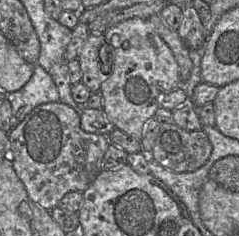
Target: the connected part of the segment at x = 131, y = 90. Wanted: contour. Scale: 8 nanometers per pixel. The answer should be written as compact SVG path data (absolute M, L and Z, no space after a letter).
M134 17L119 22L110 27L104 37L109 49L105 50L104 44L100 47L100 60L104 58L103 52L109 60L112 57L113 71L103 78L100 86L102 110L115 128L140 141L147 122L160 107L160 98L181 86L179 66L148 18Z

